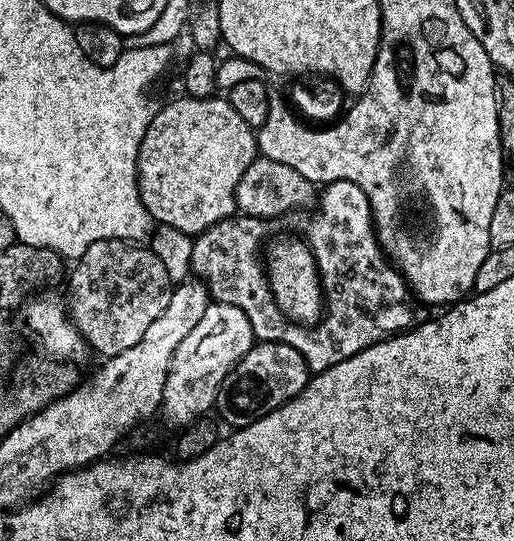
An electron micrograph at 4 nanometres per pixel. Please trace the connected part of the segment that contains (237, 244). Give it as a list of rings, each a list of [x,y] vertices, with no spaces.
[[[335,180],[323,185],[318,196],[320,213],[316,221],[308,228],[306,243],[318,258],[320,283],[324,299],[323,317],[315,326],[297,324],[288,319],[287,314],[279,308],[268,280],[265,261],[262,259],[260,243],[270,228],[269,221],[257,216],[233,214],[224,220],[214,222],[206,231],[193,239],[193,254],[190,255],[191,275],[208,287],[209,297],[215,303],[238,306],[246,318],[250,318],[253,337],[257,341],[278,342],[286,346],[294,346],[298,354],[306,362],[309,373],[315,374],[322,370],[330,370],[330,366],[338,366],[346,358],[358,354],[364,348],[374,346],[380,340],[397,335],[411,327],[413,297],[404,277],[395,268],[392,261],[384,255],[380,241],[376,238],[376,230],[372,223],[372,207],[368,195],[362,186],[354,186],[354,182]]]

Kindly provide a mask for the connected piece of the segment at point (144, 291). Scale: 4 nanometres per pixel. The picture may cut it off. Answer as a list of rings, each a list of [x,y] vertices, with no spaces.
[[[94,242],[71,268],[66,291],[69,317],[85,343],[104,358],[122,354],[122,350],[130,350],[134,342],[139,342],[172,297],[174,284],[166,267],[157,254],[140,242]]]

